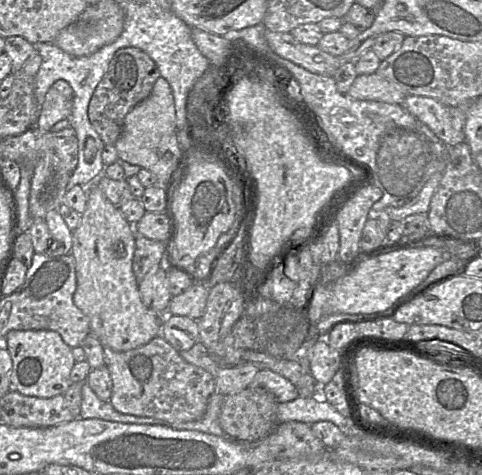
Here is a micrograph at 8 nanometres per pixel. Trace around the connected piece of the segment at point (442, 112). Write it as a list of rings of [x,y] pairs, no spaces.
[[[408,95],[401,104],[410,114],[424,123],[447,146],[465,141],[465,111],[446,106],[438,100],[417,95]]]

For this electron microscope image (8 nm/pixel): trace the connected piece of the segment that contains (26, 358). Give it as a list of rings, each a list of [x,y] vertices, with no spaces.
[[[11,330],[2,340],[12,359],[10,390],[26,396],[51,398],[64,395],[72,384],[71,371],[76,364],[72,348],[61,335],[50,330]]]

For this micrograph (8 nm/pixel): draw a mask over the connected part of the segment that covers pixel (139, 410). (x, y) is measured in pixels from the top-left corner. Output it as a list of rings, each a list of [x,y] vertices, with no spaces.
[[[161,334],[150,342],[126,351],[115,351],[103,346],[105,365],[110,371],[113,382],[110,402],[116,410],[125,414],[162,419],[165,423],[192,421],[206,412],[208,401],[215,392],[214,377],[206,370],[188,363]]]

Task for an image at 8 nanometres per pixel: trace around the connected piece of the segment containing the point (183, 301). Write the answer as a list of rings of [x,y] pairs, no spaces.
[[[208,279],[206,282],[194,282],[183,293],[172,297],[168,313],[198,320],[204,315],[208,295]]]

